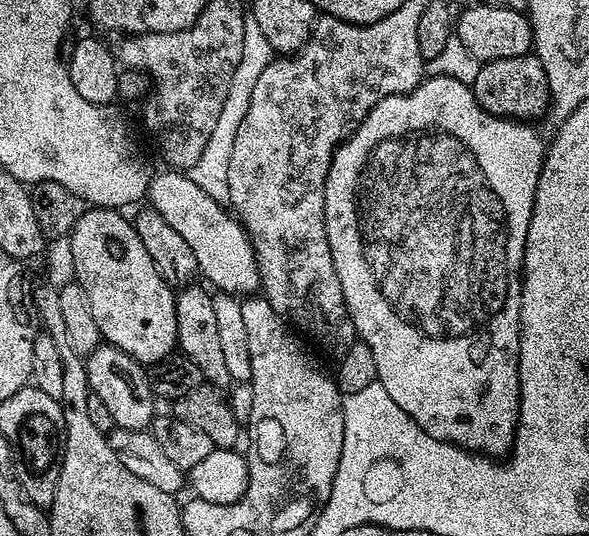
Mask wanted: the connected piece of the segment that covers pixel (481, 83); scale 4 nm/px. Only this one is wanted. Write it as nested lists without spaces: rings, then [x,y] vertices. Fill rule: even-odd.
[[[533,54],[484,61],[471,87],[473,97],[477,99],[481,109],[493,116],[512,118],[518,122],[533,122],[536,121],[536,116],[541,116],[544,112],[546,115],[551,108],[547,74]]]

